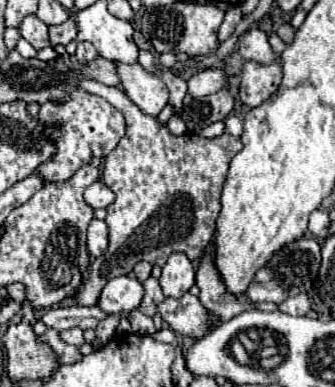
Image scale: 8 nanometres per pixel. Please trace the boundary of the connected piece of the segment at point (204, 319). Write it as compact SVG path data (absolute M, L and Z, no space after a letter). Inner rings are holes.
M185 293L181 299L173 299L167 297L159 307L157 307L161 319L179 335L189 337L193 341L199 341L201 337L205 337L217 323L219 317L209 313L201 301L191 295Z

